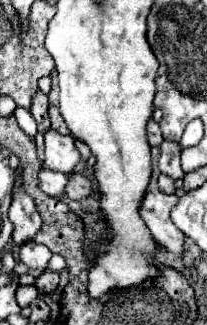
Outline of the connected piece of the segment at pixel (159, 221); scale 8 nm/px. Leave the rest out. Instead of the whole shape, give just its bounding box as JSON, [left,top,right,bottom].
[140,166,184,254]

